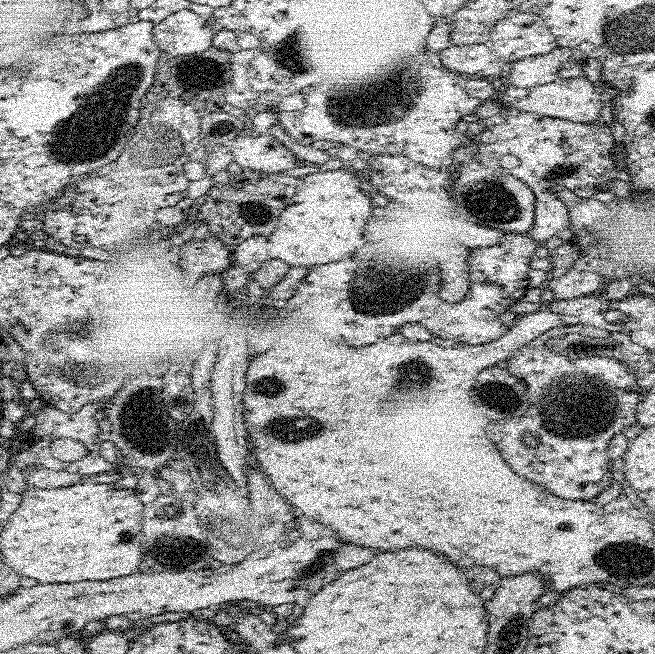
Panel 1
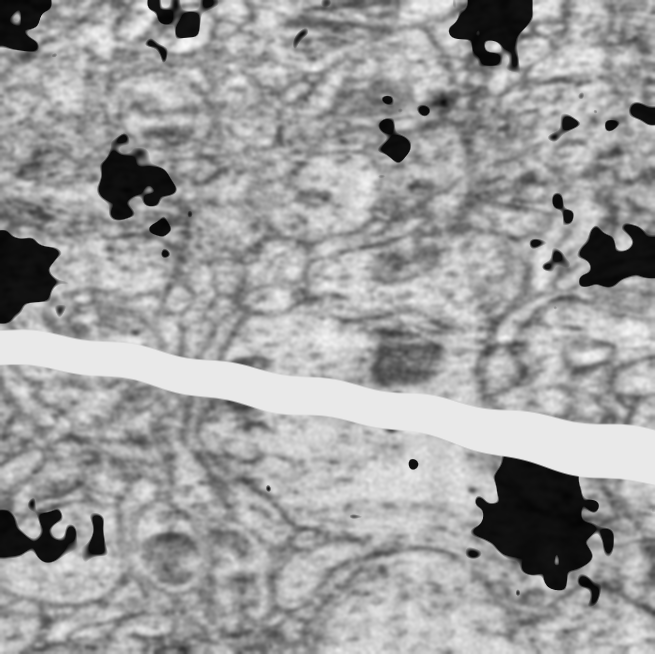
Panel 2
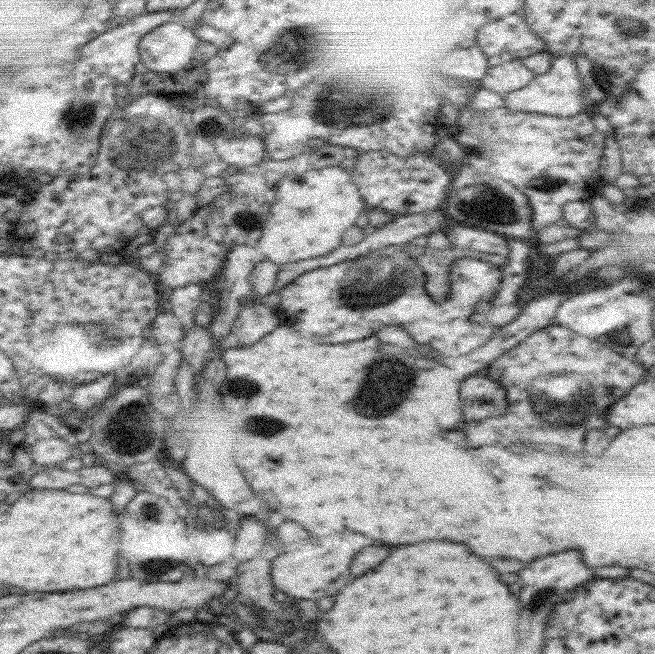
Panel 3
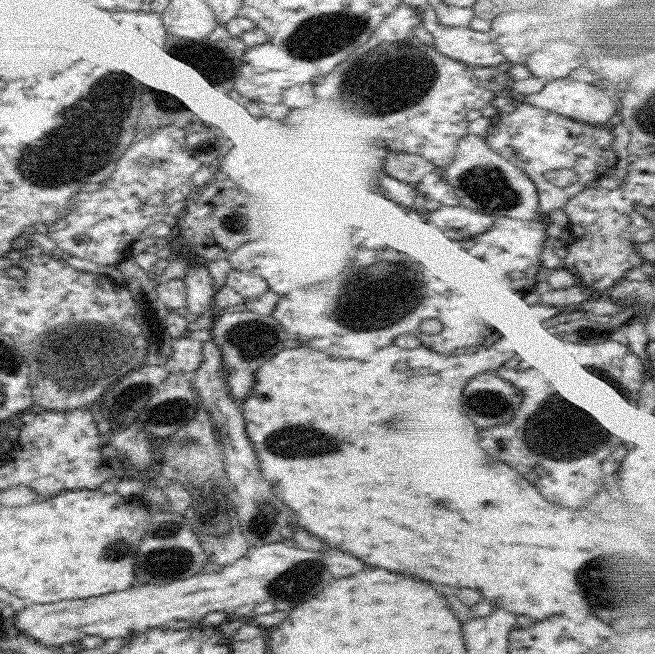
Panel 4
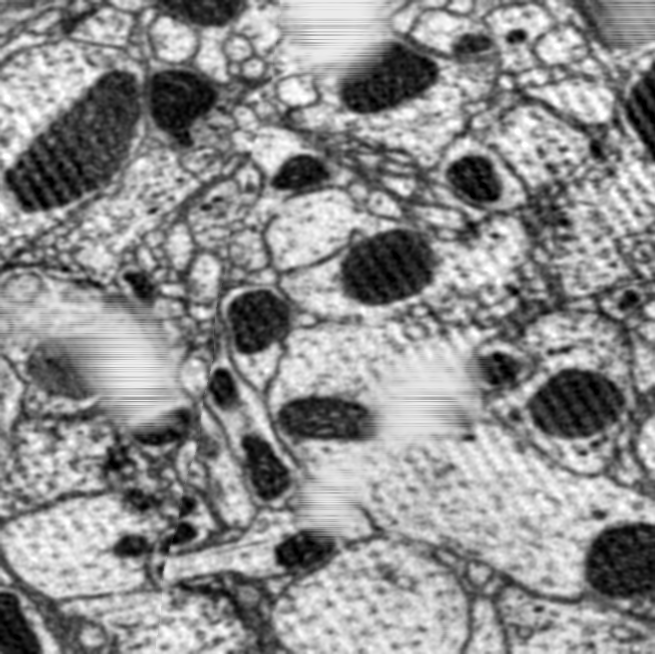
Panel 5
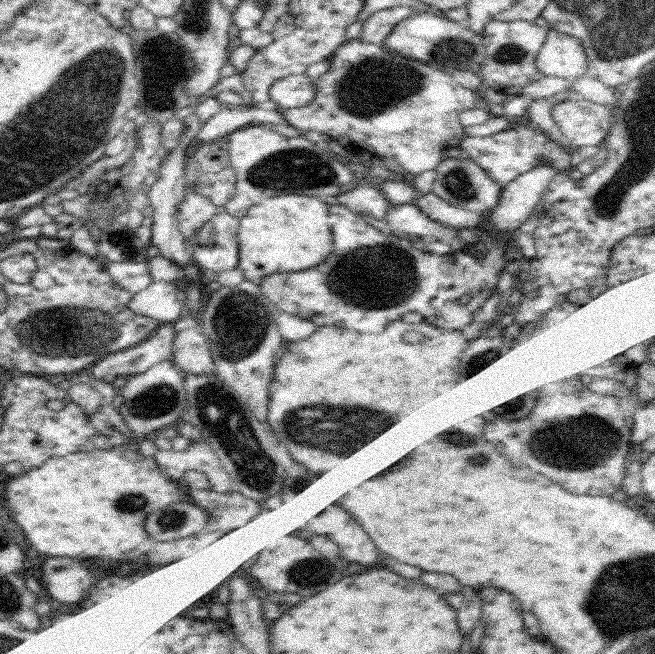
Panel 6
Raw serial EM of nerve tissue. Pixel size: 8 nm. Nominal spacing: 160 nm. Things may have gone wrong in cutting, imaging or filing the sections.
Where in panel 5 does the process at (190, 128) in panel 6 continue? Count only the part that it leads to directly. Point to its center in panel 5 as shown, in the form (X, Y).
(180, 246)

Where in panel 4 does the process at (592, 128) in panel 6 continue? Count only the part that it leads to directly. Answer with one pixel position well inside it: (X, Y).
(586, 103)

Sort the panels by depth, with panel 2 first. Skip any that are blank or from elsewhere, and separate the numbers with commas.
2, 3, 1, 4, 5, 6

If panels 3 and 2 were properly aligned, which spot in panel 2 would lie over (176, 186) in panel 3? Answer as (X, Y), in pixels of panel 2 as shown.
(195, 167)

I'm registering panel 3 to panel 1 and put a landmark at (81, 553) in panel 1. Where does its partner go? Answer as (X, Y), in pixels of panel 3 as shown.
(64, 556)

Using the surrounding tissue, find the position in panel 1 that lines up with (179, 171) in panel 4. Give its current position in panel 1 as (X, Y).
(188, 158)

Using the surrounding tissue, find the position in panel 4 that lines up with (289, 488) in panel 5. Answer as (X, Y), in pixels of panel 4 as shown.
(279, 515)

